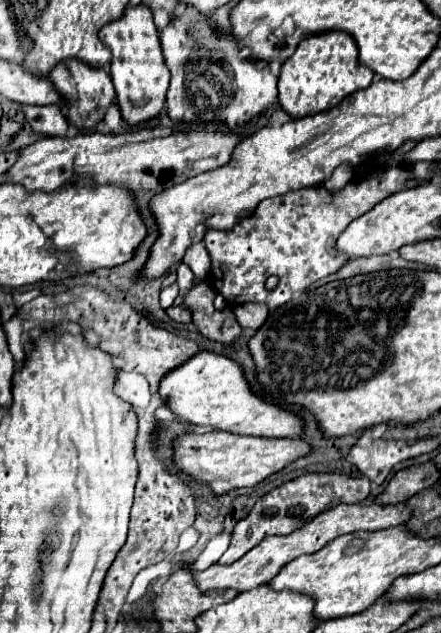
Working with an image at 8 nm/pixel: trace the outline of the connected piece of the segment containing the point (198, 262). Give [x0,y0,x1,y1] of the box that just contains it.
[183,243,211,281]

